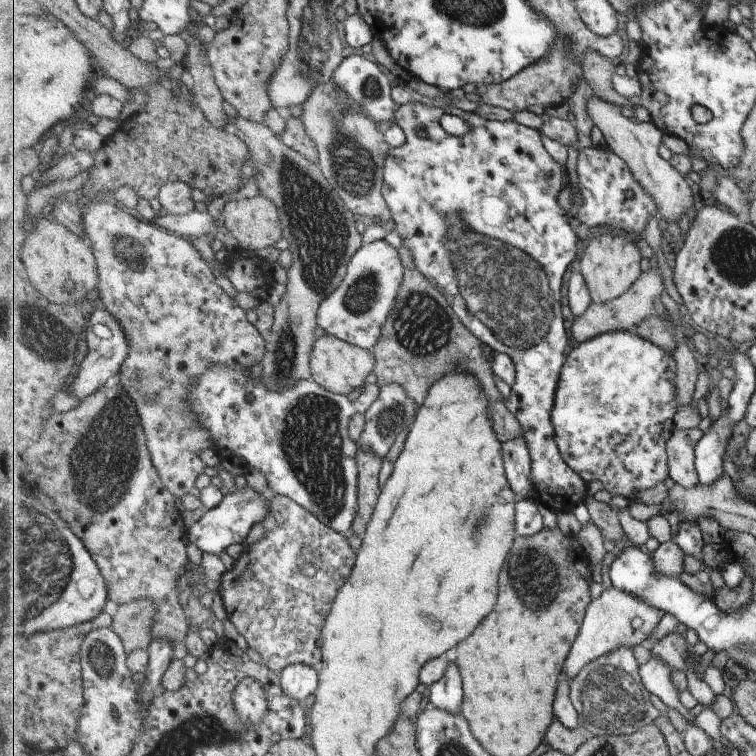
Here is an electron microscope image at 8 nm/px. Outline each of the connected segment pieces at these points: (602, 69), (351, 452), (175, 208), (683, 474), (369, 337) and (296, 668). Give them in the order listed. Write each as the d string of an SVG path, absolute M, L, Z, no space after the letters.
M589 50L583 56L581 68L583 68L586 83L594 94L599 94L601 98L605 98L605 102L617 104L621 108L632 107L631 102L613 88L611 76L615 73L615 64L611 58L607 58L595 50Z
M217 364L217 366L207 368L207 370L199 376L199 380L195 382L195 386L191 386L191 392L189 392L189 404L191 404L193 414L197 415L196 420L201 422L201 426L207 428L209 434L215 438L215 444L217 444L217 448L219 448L216 452L223 456L224 459L234 457L239 459L239 461L242 461L245 468L252 467L259 470L259 472L265 476L268 487L271 488L274 496L282 495L295 500L299 506L307 508L307 510L311 511L311 514L315 514L317 518L321 519L326 526L347 535L351 531L353 520L357 518L357 514L359 513L359 445L351 439L350 436L351 420L355 418L355 414L366 414L367 410L371 409L371 406L374 406L375 402L378 401L381 391L382 388L377 386L377 383L368 384L365 386L365 390L359 398L349 400L346 395L330 392L323 386L319 386L319 384L312 379L301 380L300 382L297 382L293 388L278 389L272 385L267 386L267 382L263 380L262 375L250 378L249 370L231 370L231 368L225 368L225 366L219 366L219 364Z
M168 182L160 188L157 198L160 205L168 214L187 215L195 211L195 200L191 189L185 182Z
M691 428L676 429L667 444L670 478L675 484L692 488L700 483L695 462L695 446L703 438L703 430Z
M377 240L364 246L351 258L342 286L319 308L317 323L326 335L371 351L380 341L383 326L389 320L395 302L399 300L406 270L397 248Z
M291 664L282 671L281 686L287 696L303 703L319 688L319 672L309 664Z

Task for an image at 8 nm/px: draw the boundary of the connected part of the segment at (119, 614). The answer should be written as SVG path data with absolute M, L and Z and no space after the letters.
M150 598L119 606L113 617L111 628L121 636L127 654L150 647L156 613L157 607Z

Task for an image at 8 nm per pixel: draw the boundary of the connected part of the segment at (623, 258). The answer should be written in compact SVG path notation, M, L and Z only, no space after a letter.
M600 233L591 241L586 242L579 269L591 292L592 302L605 304L626 294L627 290L630 290L631 286L639 281L639 276L642 274L641 260L643 260L643 254L639 246L627 236Z

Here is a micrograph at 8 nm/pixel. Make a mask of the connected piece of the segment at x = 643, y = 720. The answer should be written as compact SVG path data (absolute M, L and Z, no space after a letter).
M621 646L587 664L571 681L571 702L577 710L579 723L591 738L609 734L635 736L663 714L651 704L651 693L641 681L640 666L633 648Z

